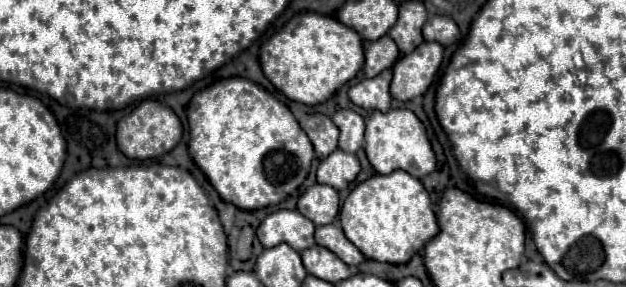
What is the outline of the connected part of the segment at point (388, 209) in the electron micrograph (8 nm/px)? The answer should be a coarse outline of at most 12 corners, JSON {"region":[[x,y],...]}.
{"region":[[373,175],[341,207],[345,237],[407,263],[439,233],[423,183]]}

